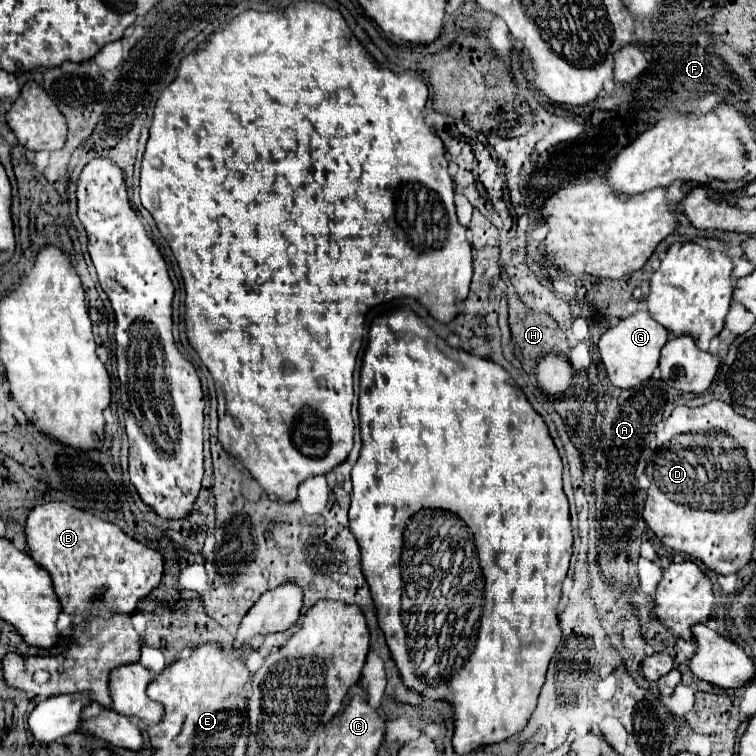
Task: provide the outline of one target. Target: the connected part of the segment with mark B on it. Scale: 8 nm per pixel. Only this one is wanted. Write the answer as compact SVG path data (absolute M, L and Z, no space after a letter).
M65 502L35 506L25 522L25 538L33 560L51 574L63 612L71 616L111 618L113 614L133 614L137 602L157 588L163 576L159 552L125 536L119 526Z

